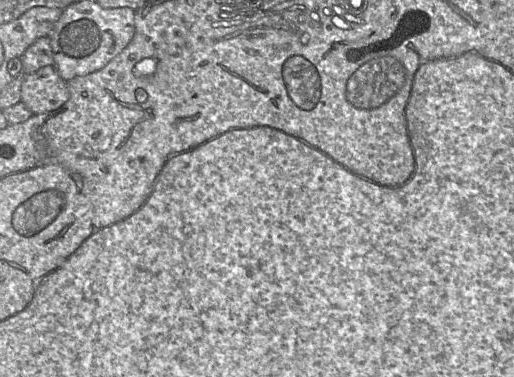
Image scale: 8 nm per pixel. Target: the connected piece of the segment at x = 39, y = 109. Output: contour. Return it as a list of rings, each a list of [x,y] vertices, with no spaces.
[[[54,65],[24,75],[21,102],[33,114],[57,110],[68,101],[69,97],[68,82],[59,75]]]

